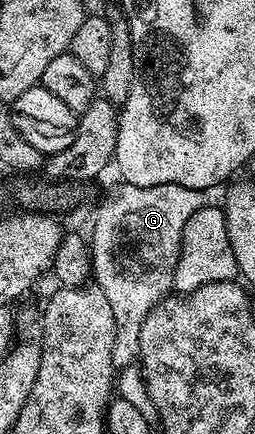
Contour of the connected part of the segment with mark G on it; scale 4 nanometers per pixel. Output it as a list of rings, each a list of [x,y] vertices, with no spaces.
[[[125,182],[117,185],[97,211],[89,246],[92,276],[113,310],[113,363],[122,369],[139,358],[144,317],[174,286],[184,227],[189,217],[205,205],[205,197],[202,192],[183,185],[141,187]]]

